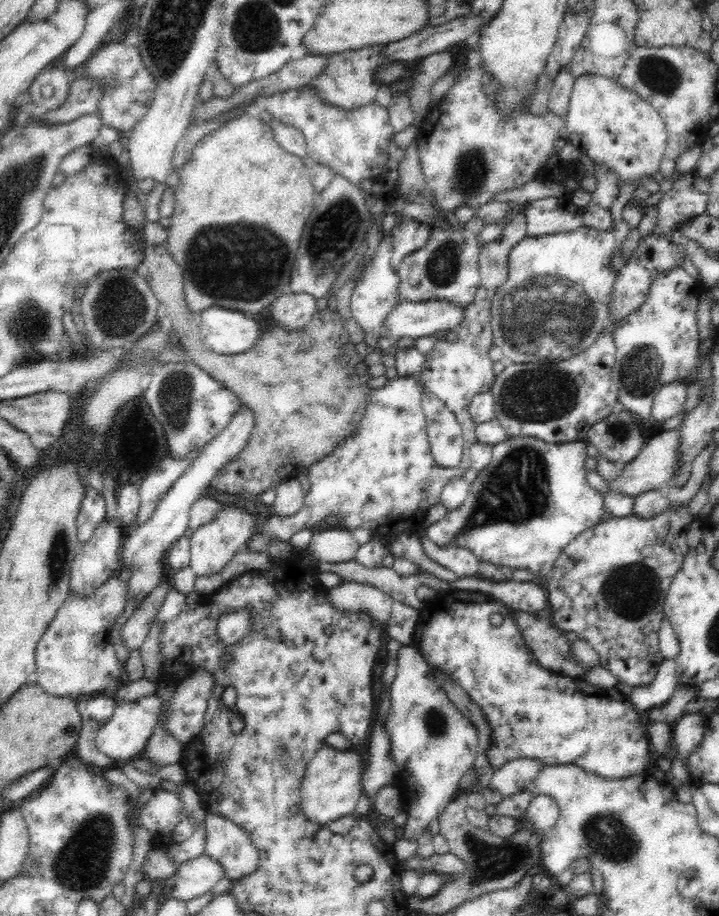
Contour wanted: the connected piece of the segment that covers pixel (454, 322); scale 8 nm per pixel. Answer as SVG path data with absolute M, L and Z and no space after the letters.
M405 301L396 304L384 320L384 325L397 341L403 336L416 340L434 335L437 330L452 331L460 326L464 318L464 307L448 301Z

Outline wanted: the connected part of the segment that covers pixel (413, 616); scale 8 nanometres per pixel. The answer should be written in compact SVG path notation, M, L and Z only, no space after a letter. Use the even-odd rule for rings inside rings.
M394 600L391 606L390 618L384 624L386 636L401 642L402 645L412 644L420 611Z

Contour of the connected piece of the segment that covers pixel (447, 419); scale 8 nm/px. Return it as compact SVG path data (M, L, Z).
M424 390L421 405L427 422L427 437L436 464L454 468L465 454L463 434L455 414L431 392Z

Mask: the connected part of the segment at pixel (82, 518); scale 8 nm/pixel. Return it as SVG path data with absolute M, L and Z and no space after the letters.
M85 484L84 499L77 517L77 537L82 544L94 535L95 529L105 520L106 512L103 495Z

